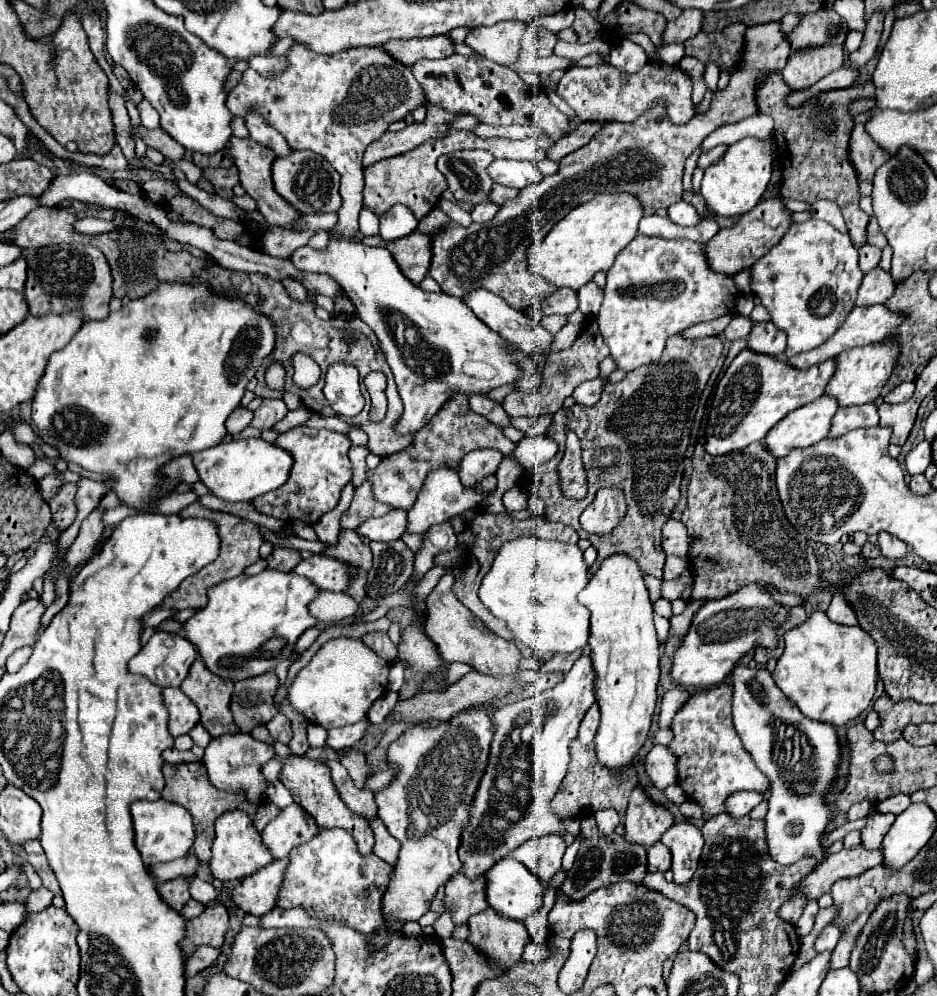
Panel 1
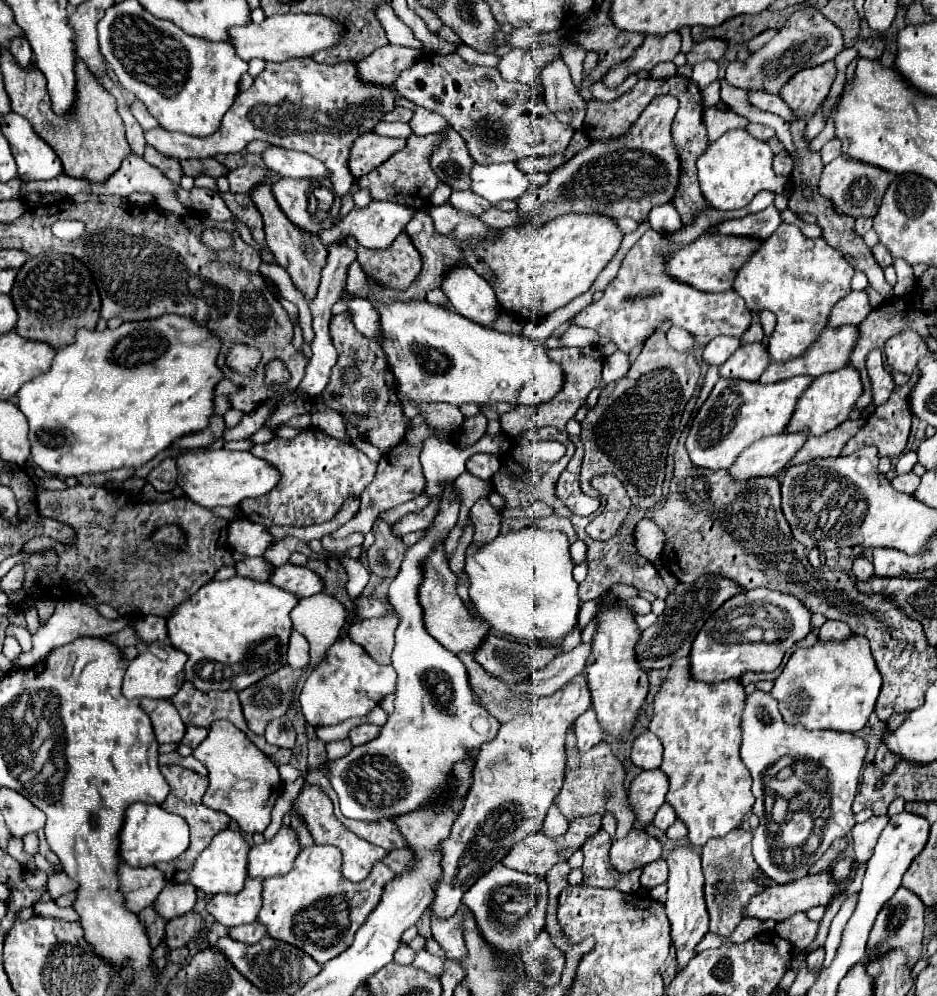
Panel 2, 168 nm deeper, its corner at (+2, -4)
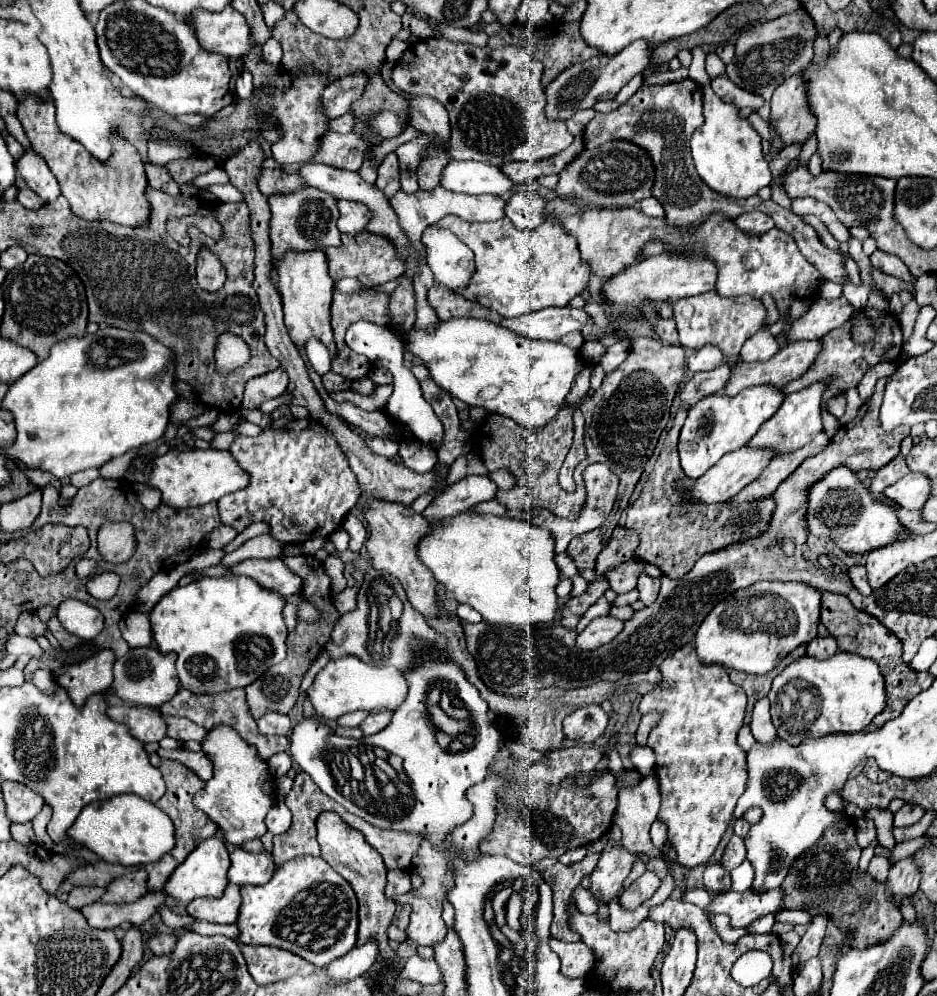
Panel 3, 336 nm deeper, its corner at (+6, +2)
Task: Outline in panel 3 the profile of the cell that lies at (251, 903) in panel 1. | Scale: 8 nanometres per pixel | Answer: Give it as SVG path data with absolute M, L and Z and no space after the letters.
M229 884L221 898L197 898L195 902L187 904L187 914L197 920L207 920L211 924L235 924L239 916L241 894L239 886Z

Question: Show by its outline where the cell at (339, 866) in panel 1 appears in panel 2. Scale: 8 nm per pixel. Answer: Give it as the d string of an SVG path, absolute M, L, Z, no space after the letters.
M313 844L299 852L295 868L289 874L273 876L263 882L263 908L257 920L267 926L269 936L303 948L319 964L329 962L351 946L353 934L377 906L383 886L395 876L379 862L367 880L353 886L351 880L347 882L347 878L341 876L341 864L343 854L339 848L333 848L331 844Z

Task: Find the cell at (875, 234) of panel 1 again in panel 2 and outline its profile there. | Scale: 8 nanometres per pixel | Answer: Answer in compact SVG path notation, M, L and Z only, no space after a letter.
M879 242L879 244L875 244L875 246L871 248L871 252L873 252L875 260L877 260L881 266L887 266L887 264L891 264L891 262L893 262L891 254L887 252L887 248L883 248L883 244L881 244L881 242Z

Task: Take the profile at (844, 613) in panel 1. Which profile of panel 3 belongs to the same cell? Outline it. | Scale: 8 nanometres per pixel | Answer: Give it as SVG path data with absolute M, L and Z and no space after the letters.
M833 636L827 638L815 638L809 646L807 646L807 654L811 654L813 658L829 658L831 654L837 652L837 640Z

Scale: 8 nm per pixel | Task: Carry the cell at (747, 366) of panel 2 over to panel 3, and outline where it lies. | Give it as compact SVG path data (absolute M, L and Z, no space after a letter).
M721 364L721 366L717 366L715 370L709 370L709 372L693 374L693 378L685 384L685 388L679 394L683 406L689 408L691 404L703 400L705 396L721 394L729 374L731 374L731 366L729 364Z

